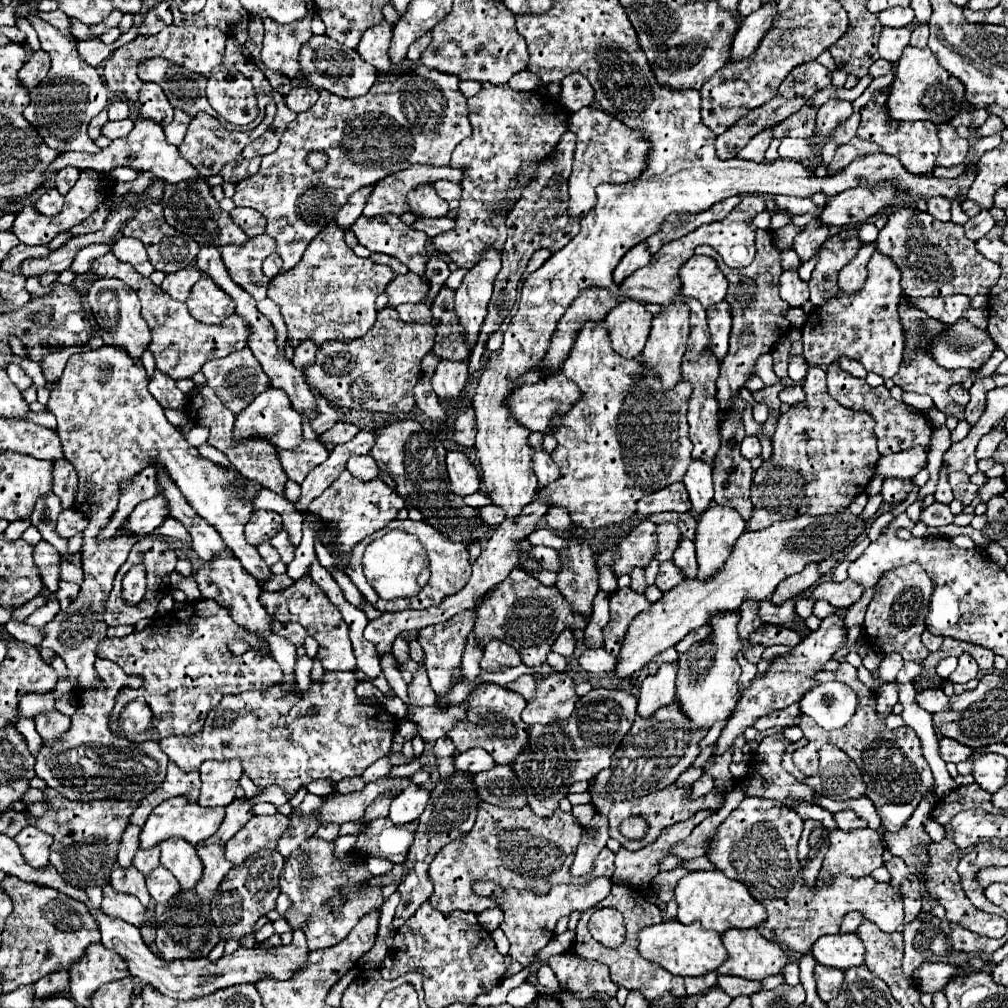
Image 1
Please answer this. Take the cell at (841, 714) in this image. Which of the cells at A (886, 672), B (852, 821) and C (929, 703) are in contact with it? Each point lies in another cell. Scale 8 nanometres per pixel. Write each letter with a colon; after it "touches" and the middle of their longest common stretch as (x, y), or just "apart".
A: apart
B: apart
C: apart

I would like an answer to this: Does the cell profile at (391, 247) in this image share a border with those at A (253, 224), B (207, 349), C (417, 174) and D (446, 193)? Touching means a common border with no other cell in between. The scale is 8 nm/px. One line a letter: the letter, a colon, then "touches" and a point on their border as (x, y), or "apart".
A: apart
B: apart
C: touches (380, 215)
D: apart

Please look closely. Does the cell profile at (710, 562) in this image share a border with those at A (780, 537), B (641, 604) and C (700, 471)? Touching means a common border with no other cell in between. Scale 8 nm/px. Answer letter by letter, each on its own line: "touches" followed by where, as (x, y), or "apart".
A: touches (725, 562)
B: apart
C: touches (705, 512)

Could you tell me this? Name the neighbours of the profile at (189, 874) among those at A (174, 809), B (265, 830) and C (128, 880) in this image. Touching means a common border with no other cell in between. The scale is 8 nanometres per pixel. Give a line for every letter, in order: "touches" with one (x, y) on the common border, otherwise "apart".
A: touches (179, 837)
B: apart
C: apart

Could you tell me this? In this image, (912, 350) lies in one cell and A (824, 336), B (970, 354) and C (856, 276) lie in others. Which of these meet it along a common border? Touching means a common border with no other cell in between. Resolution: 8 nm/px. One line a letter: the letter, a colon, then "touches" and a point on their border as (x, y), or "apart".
A: touches (904, 338)
B: touches (934, 359)
C: apart

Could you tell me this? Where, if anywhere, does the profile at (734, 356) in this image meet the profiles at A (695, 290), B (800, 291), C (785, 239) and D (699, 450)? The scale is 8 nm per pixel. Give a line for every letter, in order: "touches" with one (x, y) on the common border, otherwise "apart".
A: touches (719, 269)
B: touches (778, 291)
C: touches (773, 242)
D: touches (716, 391)

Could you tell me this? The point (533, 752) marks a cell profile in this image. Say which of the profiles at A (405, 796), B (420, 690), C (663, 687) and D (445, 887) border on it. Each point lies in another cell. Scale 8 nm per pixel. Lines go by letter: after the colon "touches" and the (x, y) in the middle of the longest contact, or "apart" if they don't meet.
A: apart
B: apart
C: touches (637, 703)
D: touches (540, 815)

